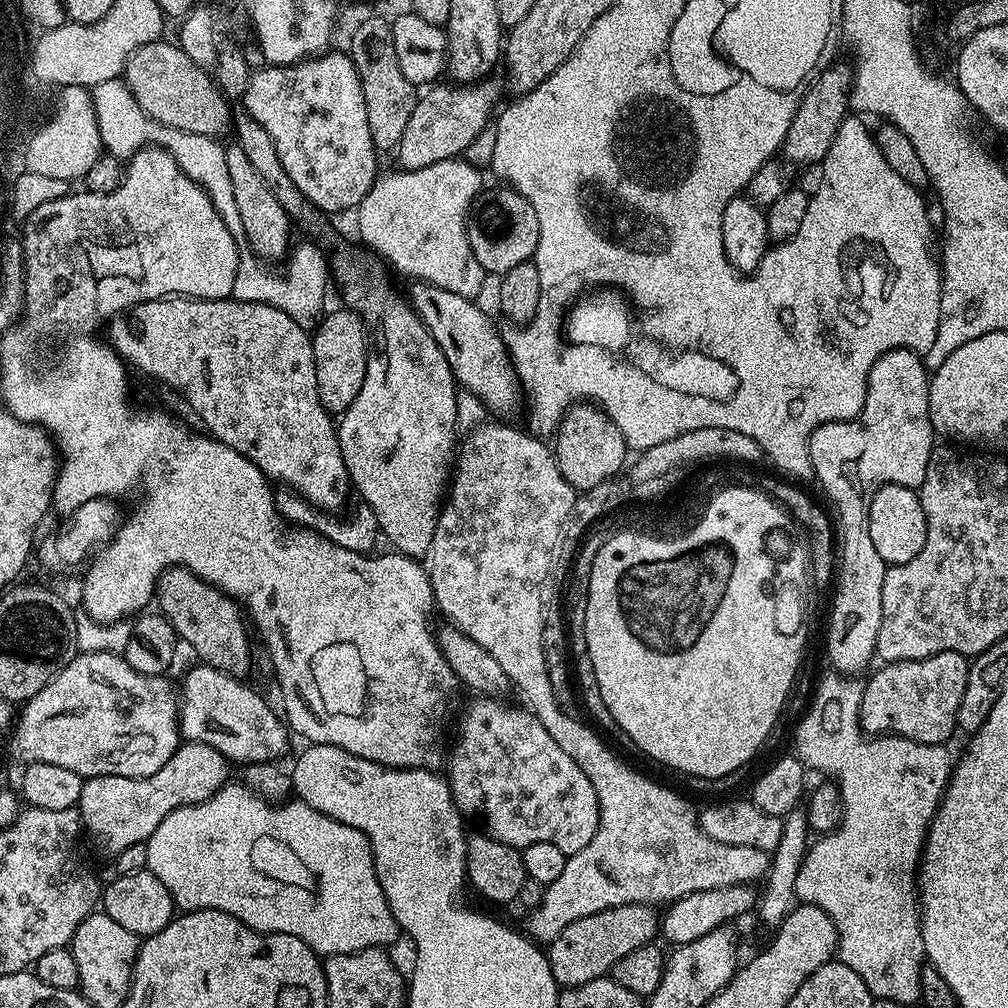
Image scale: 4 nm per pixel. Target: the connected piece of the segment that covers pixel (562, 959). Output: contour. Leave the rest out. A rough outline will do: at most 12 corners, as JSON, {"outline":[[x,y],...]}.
{"outline":[[627,904],[570,922],[546,948],[561,989],[607,977],[657,939],[661,913]]}

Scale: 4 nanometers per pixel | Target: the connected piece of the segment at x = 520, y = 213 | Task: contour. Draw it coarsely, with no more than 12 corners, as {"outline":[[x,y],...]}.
{"outline":[[511,186],[472,202],[468,241],[485,273],[527,264],[538,214]]}

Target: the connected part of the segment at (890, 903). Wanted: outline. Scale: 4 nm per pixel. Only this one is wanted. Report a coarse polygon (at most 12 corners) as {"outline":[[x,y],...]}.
{"outline":[[820,680],[794,755],[840,790],[796,899],[873,998],[920,1000],[918,869],[954,756]]}

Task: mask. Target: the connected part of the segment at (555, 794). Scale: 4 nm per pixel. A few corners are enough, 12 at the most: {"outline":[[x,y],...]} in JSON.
{"outline":[[480,694],[448,788],[483,835],[567,857],[598,794],[527,707]]}

